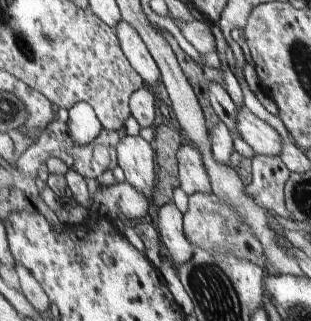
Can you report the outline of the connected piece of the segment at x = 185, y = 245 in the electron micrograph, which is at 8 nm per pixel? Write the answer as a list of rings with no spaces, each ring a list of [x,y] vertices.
[[[173,201],[161,205],[157,212],[158,236],[175,263],[187,262],[194,253],[194,246],[184,235],[183,215]]]

